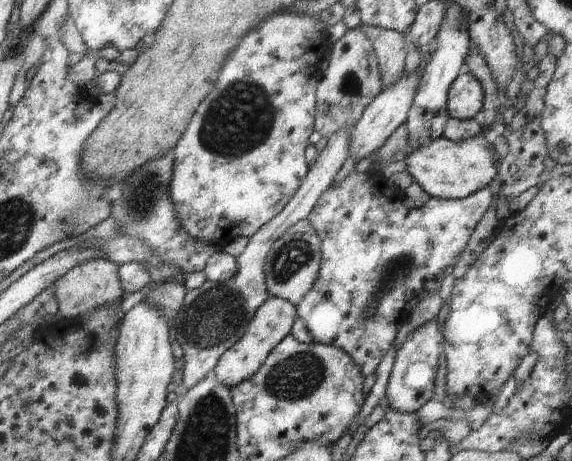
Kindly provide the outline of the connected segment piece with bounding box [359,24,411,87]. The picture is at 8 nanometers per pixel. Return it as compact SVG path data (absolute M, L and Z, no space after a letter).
M363 24L359 28L374 44L382 70L384 87L387 87L404 74L405 58L409 54L411 44L409 34Z

